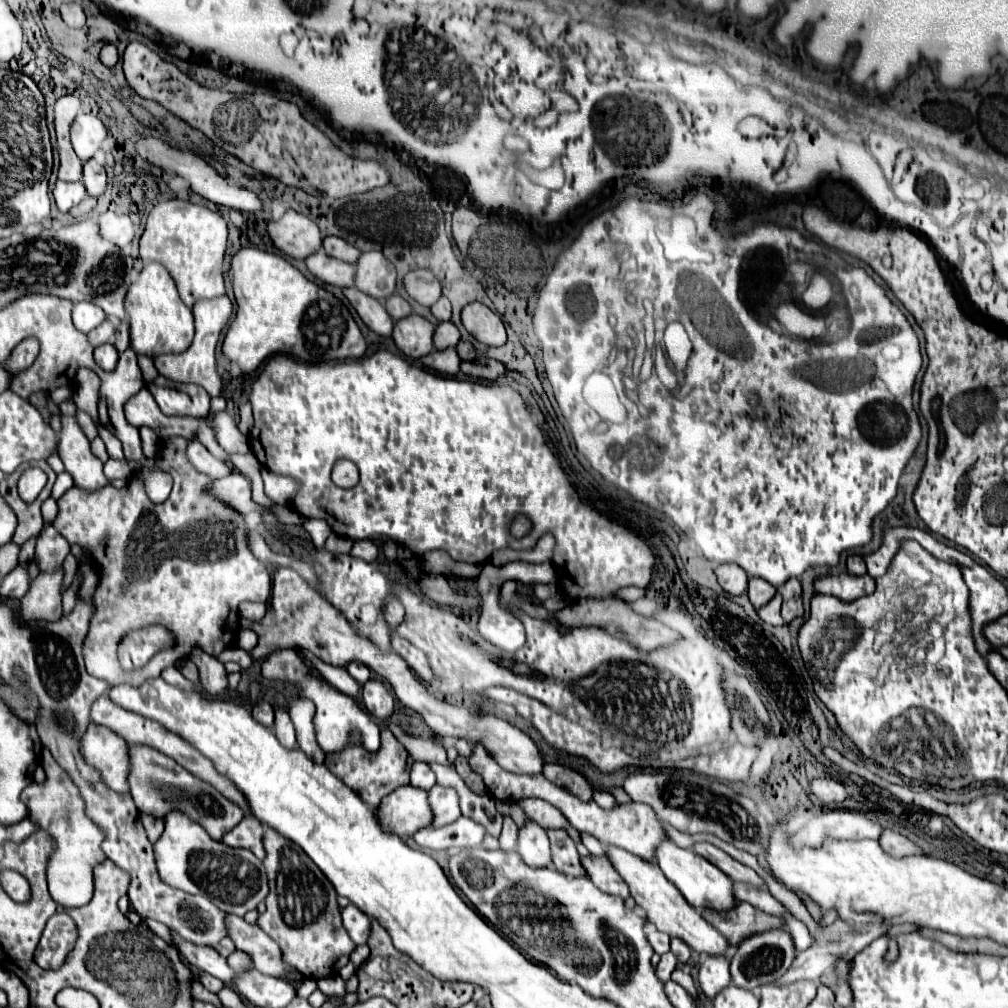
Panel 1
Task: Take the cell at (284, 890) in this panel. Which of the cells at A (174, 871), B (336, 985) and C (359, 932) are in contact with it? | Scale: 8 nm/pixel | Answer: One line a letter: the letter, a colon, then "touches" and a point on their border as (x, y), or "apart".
A: touches (266, 880)
B: touches (327, 977)
C: touches (346, 929)

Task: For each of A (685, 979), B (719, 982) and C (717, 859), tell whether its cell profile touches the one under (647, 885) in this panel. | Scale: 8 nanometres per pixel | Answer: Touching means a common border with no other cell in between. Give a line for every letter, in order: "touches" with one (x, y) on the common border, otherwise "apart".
A: apart
B: touches (716, 956)
C: apart

